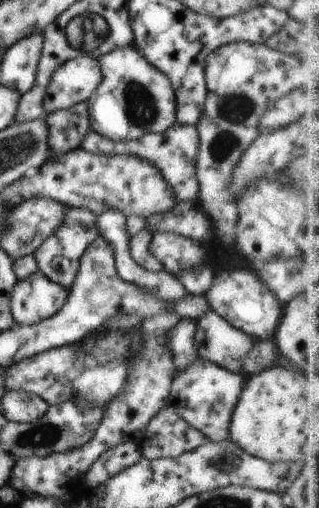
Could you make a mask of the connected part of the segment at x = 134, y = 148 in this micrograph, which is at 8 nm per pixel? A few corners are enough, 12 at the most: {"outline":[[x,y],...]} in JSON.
{"outline":[[195,125],[109,142],[90,131],[86,152],[136,155],[153,164],[176,202],[198,199]]}

